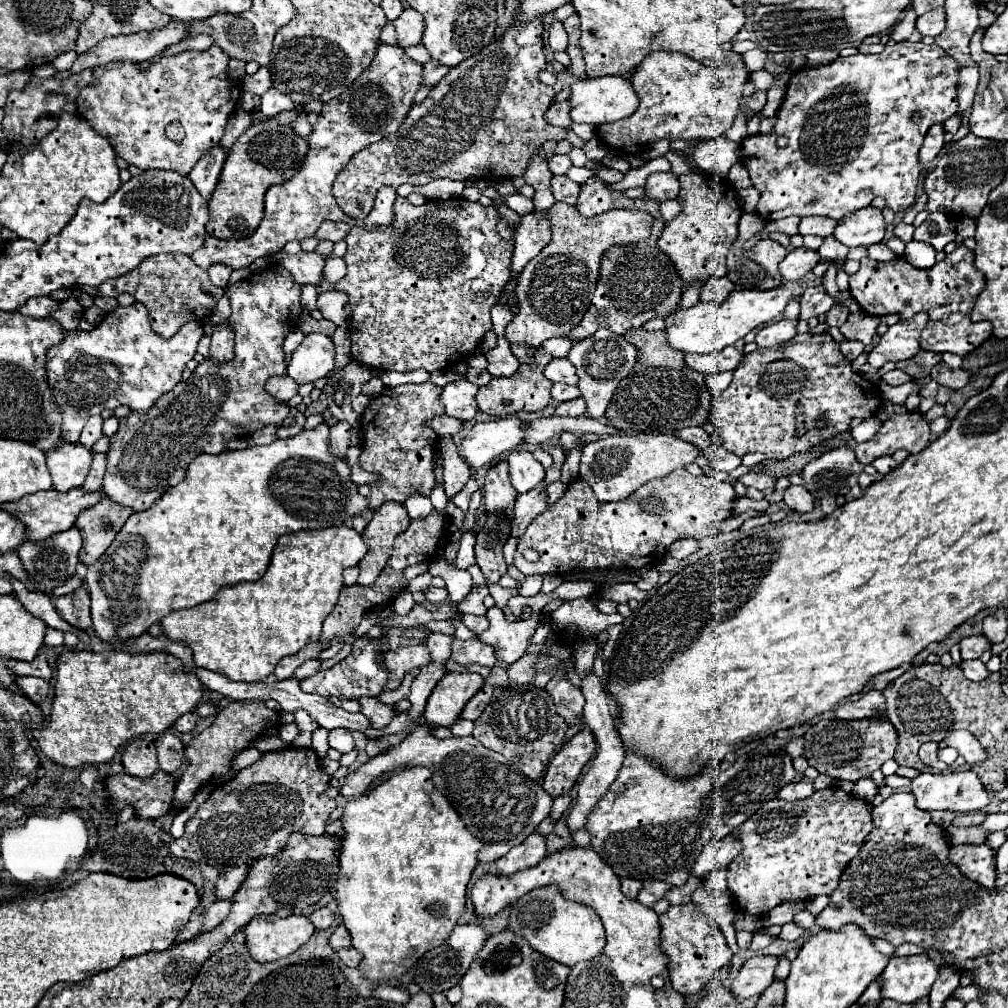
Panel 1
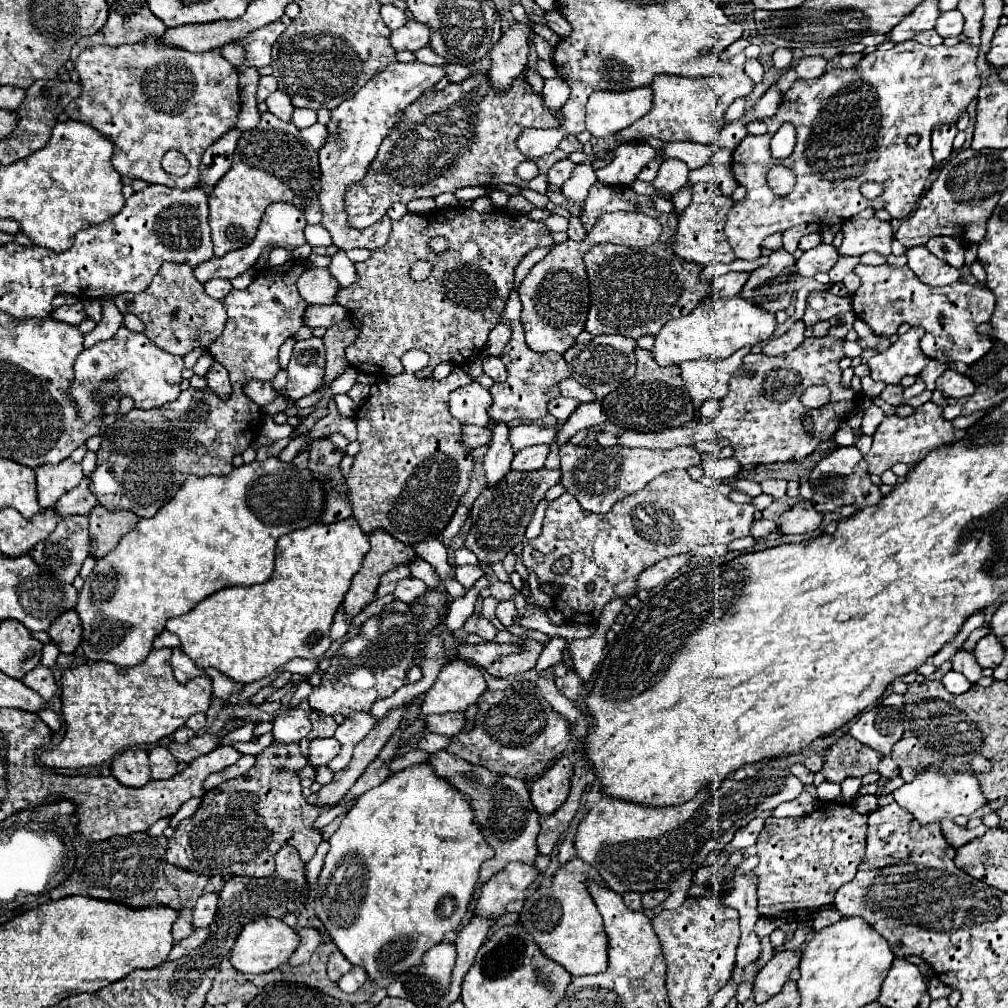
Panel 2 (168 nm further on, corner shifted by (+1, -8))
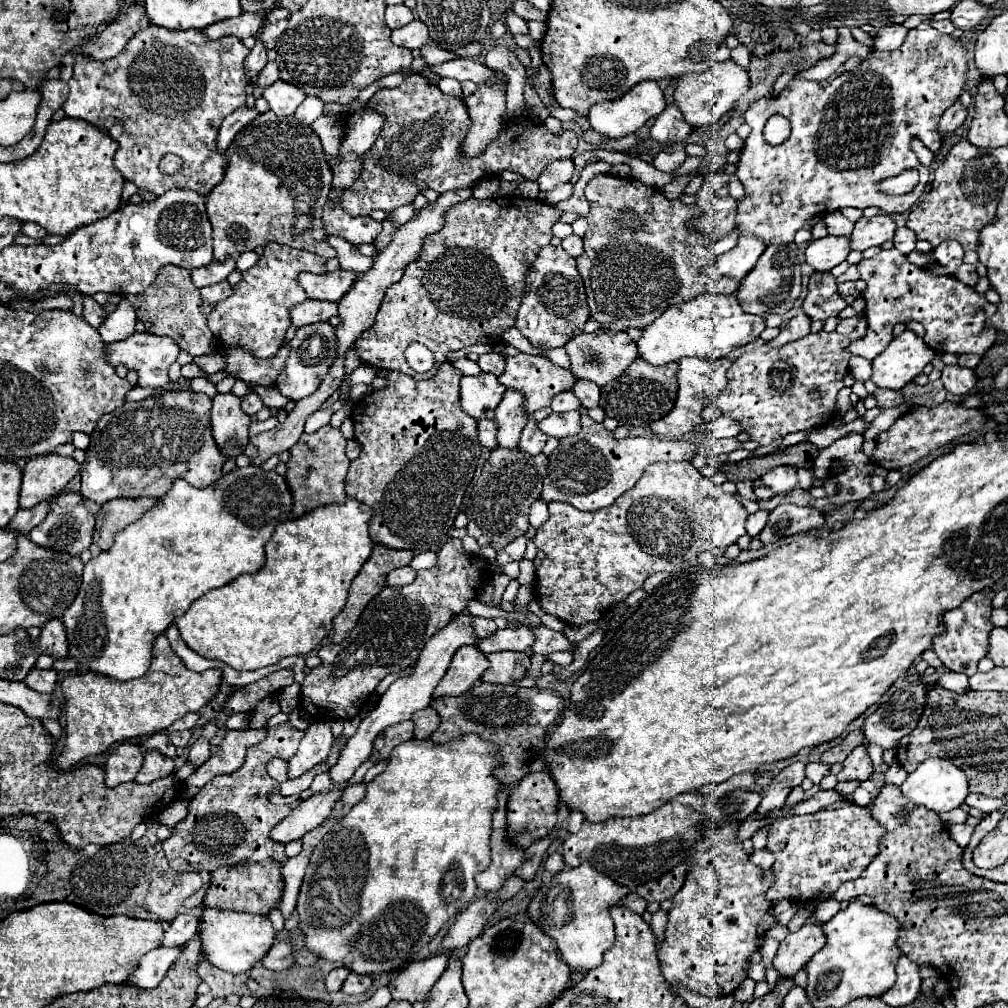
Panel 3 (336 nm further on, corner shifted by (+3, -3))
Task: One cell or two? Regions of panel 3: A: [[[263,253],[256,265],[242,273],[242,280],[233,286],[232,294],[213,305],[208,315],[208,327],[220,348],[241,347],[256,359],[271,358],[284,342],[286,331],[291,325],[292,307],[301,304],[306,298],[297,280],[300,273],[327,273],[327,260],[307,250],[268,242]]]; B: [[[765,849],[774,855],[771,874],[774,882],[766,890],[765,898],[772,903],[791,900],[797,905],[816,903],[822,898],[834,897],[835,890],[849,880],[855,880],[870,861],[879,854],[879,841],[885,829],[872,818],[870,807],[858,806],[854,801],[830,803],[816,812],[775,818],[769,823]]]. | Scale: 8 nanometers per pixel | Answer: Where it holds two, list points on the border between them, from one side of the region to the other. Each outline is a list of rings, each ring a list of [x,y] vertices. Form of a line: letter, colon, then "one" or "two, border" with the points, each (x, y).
A: one
B: one

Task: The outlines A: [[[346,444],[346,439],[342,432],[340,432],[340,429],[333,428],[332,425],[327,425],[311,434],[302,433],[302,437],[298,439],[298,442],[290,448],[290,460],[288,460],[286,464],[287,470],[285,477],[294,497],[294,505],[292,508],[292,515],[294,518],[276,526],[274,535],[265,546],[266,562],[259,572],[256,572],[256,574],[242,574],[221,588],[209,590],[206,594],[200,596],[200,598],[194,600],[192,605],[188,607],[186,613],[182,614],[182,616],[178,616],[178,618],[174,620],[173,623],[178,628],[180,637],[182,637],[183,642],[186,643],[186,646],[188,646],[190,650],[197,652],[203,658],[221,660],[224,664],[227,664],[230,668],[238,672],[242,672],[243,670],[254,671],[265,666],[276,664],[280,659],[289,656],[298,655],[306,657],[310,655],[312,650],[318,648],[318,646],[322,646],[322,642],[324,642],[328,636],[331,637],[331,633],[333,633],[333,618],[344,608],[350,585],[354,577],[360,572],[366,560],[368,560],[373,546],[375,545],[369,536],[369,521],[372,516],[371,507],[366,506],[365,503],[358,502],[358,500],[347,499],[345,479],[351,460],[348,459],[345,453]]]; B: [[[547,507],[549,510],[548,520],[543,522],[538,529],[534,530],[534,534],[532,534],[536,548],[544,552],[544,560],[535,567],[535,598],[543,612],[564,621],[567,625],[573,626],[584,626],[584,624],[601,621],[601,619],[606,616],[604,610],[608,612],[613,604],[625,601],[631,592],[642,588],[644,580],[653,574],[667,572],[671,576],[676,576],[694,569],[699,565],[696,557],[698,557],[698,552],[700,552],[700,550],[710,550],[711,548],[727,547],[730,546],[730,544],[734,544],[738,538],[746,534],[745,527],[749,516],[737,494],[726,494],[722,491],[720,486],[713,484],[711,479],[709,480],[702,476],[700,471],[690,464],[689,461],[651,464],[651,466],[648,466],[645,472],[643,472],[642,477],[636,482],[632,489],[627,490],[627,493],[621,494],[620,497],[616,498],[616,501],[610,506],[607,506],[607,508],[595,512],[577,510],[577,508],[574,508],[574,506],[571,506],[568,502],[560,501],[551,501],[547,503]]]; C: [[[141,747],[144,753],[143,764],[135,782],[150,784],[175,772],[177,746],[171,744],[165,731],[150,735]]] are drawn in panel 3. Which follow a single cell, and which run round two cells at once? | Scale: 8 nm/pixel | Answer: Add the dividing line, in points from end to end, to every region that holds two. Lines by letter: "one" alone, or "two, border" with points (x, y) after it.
A: two, border (346, 498), (342, 503), (319, 505), (307, 513), (294, 518)
B: one
C: two, border (143, 751), (157, 749), (173, 759)

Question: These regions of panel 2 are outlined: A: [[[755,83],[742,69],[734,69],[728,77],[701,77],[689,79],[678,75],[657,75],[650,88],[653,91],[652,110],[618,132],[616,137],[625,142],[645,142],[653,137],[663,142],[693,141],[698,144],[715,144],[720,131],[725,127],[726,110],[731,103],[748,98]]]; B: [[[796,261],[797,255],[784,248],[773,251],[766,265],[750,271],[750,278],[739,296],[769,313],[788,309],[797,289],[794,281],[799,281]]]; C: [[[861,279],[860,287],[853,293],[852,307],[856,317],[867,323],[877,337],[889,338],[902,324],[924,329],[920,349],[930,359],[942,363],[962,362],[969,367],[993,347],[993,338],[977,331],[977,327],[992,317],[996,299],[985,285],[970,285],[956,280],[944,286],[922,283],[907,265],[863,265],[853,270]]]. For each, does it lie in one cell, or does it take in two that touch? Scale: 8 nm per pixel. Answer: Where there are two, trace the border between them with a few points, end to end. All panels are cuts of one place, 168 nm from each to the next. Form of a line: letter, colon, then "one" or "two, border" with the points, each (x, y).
A: one
B: one
C: one

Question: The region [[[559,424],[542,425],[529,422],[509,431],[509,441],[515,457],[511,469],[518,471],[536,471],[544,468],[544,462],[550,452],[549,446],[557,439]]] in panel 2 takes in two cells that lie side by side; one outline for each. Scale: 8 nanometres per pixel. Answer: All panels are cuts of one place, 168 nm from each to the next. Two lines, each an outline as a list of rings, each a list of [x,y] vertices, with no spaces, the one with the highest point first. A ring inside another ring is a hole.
[[[529,422],[518,427],[512,427],[509,431],[509,441],[512,443],[514,453],[521,451],[523,447],[532,445],[548,444],[549,446],[557,439],[559,424],[542,425],[540,423]]]
[[[548,444],[523,447],[516,452],[511,463],[511,469],[518,471],[536,471],[544,468],[544,462],[550,452]]]

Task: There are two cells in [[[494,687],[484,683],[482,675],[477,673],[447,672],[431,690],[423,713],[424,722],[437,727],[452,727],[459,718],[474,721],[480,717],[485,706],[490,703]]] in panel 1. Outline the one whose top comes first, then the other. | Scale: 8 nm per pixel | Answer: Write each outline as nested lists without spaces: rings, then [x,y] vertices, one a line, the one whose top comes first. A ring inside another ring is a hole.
[[[447,672],[431,690],[423,713],[424,722],[437,727],[452,727],[473,695],[484,685],[477,673]]]
[[[484,683],[483,687],[467,702],[467,705],[465,705],[465,708],[461,711],[460,718],[470,719],[475,722],[475,720],[482,715],[485,706],[490,703],[493,690],[493,686]]]

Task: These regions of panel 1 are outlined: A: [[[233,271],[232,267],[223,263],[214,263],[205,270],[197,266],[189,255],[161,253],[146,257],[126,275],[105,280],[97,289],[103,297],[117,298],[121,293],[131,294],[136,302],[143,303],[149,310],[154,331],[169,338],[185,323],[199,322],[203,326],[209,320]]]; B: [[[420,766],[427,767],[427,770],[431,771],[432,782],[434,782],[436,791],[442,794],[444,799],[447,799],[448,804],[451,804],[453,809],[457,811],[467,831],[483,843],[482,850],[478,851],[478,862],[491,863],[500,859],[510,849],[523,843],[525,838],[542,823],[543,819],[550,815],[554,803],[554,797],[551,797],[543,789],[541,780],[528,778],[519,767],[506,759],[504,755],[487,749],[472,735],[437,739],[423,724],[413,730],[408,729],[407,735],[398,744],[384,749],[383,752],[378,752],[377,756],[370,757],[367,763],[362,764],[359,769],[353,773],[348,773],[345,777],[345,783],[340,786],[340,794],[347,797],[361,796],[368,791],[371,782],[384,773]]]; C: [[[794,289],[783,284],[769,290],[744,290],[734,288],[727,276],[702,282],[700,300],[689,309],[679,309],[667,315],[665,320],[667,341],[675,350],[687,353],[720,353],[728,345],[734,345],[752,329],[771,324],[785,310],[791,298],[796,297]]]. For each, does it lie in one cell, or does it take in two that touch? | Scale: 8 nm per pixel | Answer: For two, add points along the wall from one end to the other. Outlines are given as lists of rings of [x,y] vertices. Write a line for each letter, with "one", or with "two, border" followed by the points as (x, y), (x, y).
A: two, border (207, 270), (208, 278), (214, 284), (223, 288)
B: one
C: two, border (735, 289), (720, 302), (700, 300)

